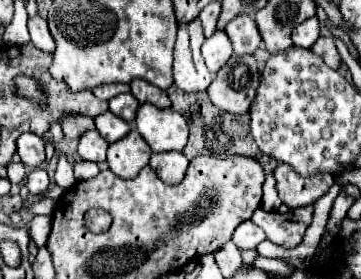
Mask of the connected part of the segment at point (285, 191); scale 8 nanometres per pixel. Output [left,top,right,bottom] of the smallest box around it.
[273,164,335,208]

